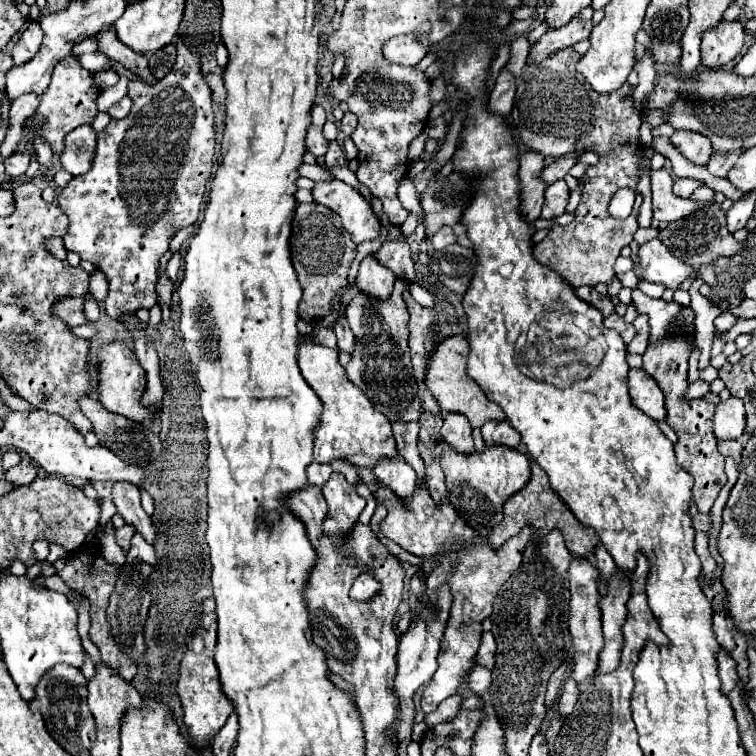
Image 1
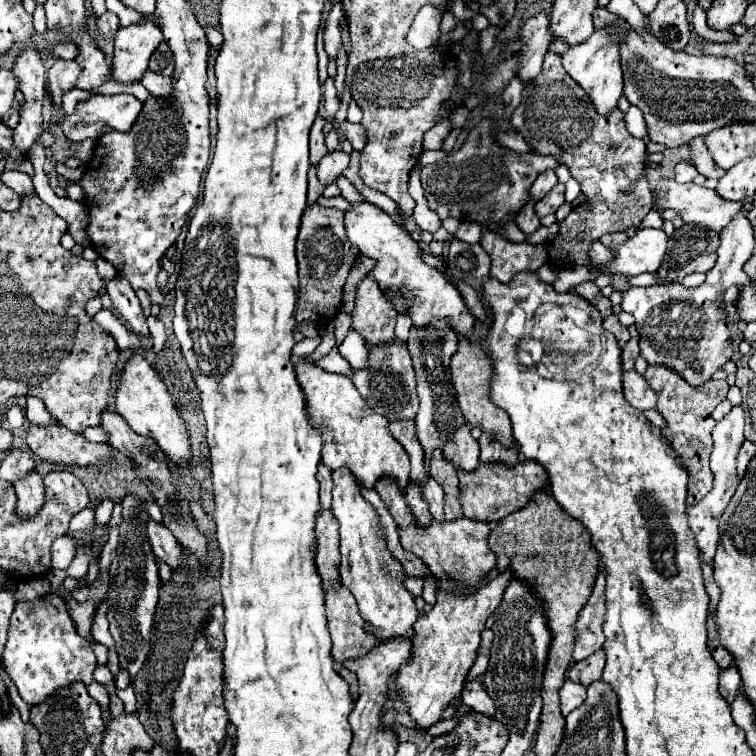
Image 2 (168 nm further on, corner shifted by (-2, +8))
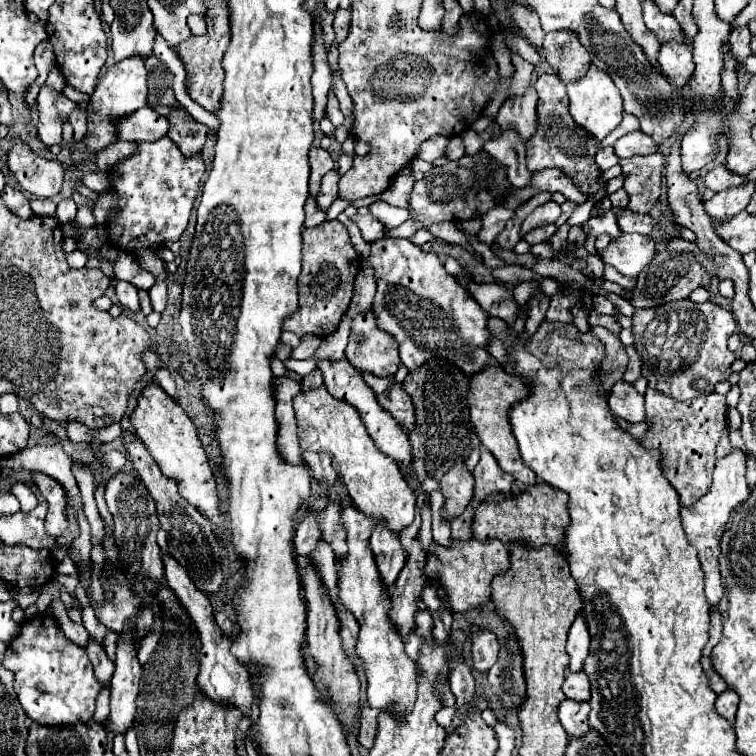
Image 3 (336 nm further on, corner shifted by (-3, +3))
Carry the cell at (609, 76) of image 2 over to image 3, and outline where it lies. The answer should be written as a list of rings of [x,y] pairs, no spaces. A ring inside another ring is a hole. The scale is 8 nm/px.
[[[589,64],[589,70],[581,78],[567,84],[567,94],[571,100],[569,112],[575,118],[575,122],[585,130],[589,130],[599,140],[603,140],[623,118],[623,98],[613,78],[605,70],[597,68],[595,64]]]

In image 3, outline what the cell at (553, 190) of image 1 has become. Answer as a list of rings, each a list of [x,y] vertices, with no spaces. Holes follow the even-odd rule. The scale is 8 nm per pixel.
[[[553,200],[545,202],[543,206],[537,206],[531,216],[527,216],[527,220],[523,222],[523,228],[521,228],[521,236],[525,236],[529,230],[533,228],[539,228],[539,226],[547,226],[547,224],[553,224],[561,214],[561,208],[559,204],[555,204]]]

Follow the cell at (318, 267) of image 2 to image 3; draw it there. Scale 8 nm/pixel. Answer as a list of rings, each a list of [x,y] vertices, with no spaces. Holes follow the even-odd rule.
[[[339,220],[321,222],[303,230],[303,272],[299,274],[299,312],[293,320],[285,320],[283,328],[297,334],[315,334],[325,338],[333,334],[341,316],[349,308],[353,296],[353,282],[359,272],[359,254],[355,252],[345,224]]]

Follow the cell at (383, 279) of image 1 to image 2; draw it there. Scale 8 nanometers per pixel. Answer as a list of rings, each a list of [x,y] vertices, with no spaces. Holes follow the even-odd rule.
[[[366,275],[356,293],[356,305],[352,311],[352,329],[358,331],[366,347],[388,345],[394,341],[396,311],[394,305],[378,289],[378,283]]]

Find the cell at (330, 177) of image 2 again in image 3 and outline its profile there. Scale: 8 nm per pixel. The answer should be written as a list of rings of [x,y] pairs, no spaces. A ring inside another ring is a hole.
[[[329,170],[325,176],[323,176],[323,182],[321,182],[321,190],[317,194],[317,204],[323,212],[327,212],[327,208],[331,206],[331,202],[339,196],[339,184],[341,180],[341,174],[337,170]]]

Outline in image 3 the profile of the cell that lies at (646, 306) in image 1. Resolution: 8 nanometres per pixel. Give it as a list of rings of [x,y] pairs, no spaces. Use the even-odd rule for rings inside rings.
[[[689,298],[673,300],[671,304],[661,304],[657,308],[635,308],[633,314],[633,336],[635,336],[635,350],[643,362],[643,376],[649,380],[649,386],[673,396],[675,400],[691,400],[703,394],[711,394],[715,384],[727,380],[731,376],[731,362],[735,354],[727,348],[727,338],[737,330],[737,324],[725,308],[715,302],[695,304]]]

